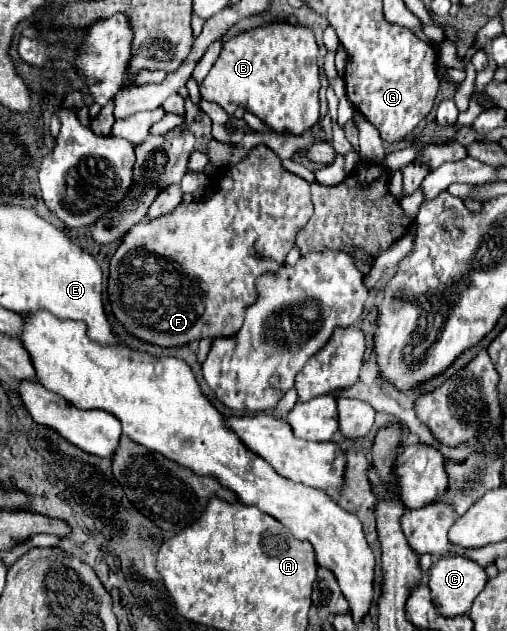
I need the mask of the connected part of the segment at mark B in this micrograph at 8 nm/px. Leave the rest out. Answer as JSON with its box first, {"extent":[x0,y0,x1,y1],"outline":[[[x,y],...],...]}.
{"extent":[201,20,319,134],"outline":[[[273,20],[263,26],[239,32],[223,44],[223,50],[213,64],[211,72],[201,84],[203,100],[221,104],[227,112],[235,112],[239,106],[253,112],[265,120],[275,132],[289,130],[291,134],[301,134],[319,120],[319,72],[317,72],[317,42],[309,26],[289,24],[285,20]]]}

